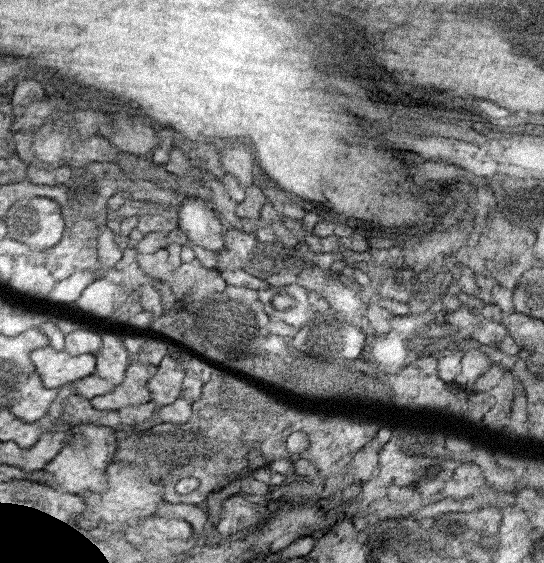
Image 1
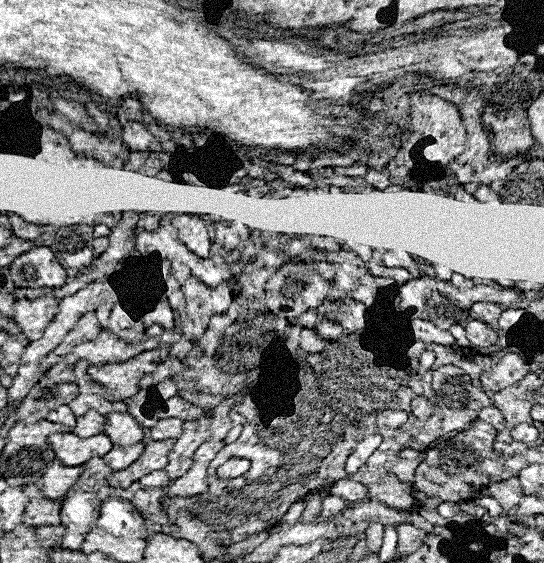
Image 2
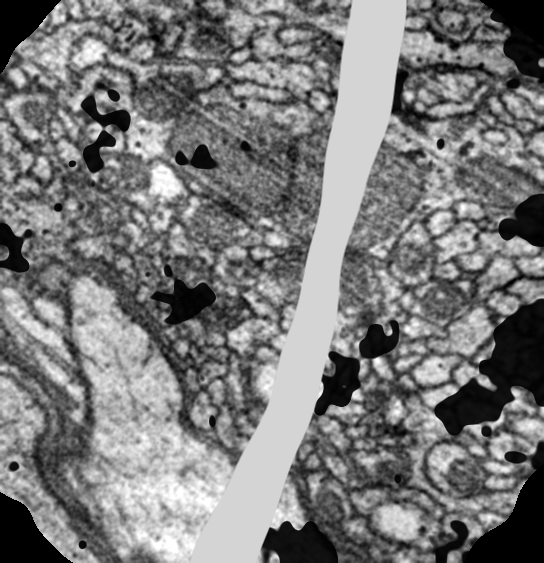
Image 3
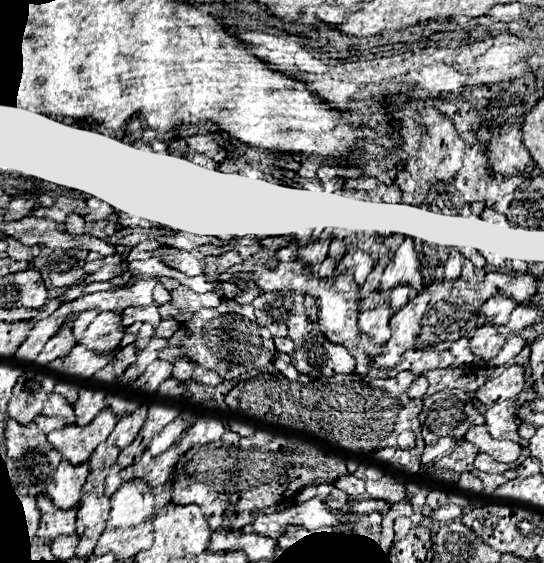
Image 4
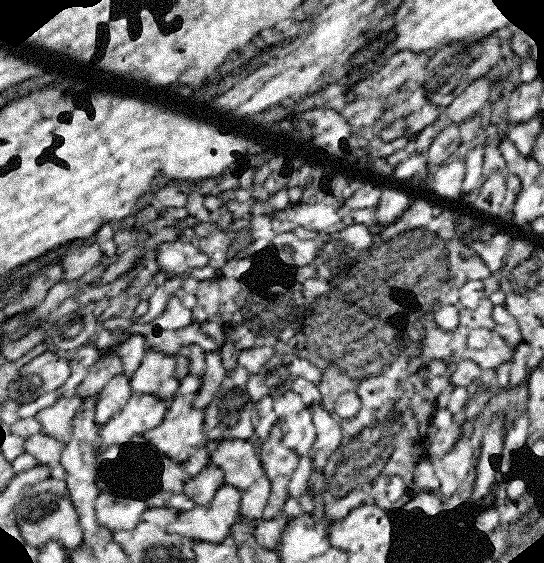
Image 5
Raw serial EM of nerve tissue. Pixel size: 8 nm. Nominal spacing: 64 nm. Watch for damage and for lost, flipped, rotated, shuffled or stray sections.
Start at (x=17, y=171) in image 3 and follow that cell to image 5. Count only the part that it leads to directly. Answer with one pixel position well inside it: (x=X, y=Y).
(x=453, y=71)

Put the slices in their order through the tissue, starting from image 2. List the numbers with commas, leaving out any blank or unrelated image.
2, 4, 5, 1, 3

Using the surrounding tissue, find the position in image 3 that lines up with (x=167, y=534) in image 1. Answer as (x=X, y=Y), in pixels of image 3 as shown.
(x=526, y=101)

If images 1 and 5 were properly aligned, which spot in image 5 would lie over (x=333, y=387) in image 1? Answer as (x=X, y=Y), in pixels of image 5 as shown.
(x=377, y=269)

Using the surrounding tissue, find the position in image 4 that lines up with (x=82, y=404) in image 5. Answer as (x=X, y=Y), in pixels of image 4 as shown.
(x=32, y=338)

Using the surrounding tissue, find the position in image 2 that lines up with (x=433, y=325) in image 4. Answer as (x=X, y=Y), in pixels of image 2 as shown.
(x=432, y=306)

